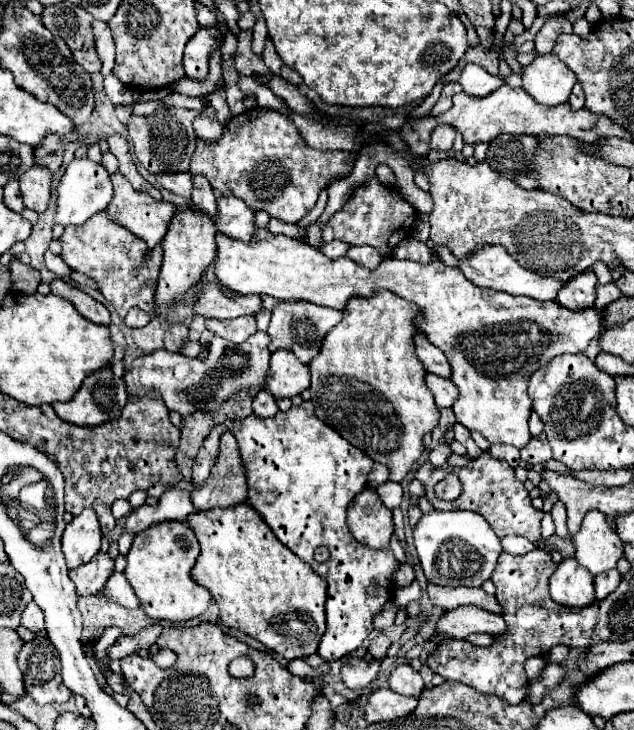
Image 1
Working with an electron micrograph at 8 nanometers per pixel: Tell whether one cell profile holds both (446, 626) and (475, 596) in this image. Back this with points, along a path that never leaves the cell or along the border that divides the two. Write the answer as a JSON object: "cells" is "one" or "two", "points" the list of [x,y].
{"cells":"two","points":[[444,613],[455,610],[460,606],[472,605],[473,607],[484,608],[484,610],[489,610],[490,612],[501,614]]}

